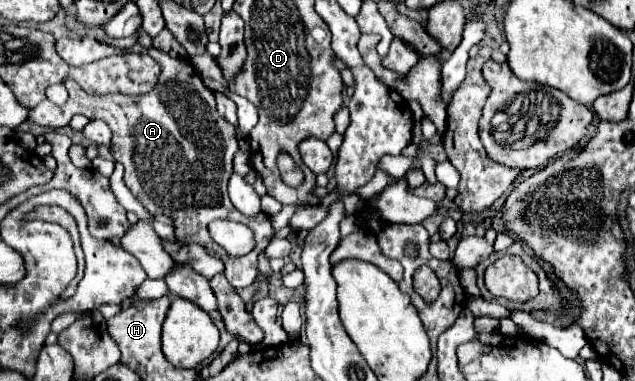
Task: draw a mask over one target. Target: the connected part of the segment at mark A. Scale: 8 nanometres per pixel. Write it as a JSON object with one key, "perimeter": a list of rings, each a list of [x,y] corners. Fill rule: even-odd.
{"perimeter":[[[140,44],[128,48],[132,52],[144,52],[148,56],[152,56],[156,62],[160,62],[162,66],[162,74],[160,74],[160,82],[158,86],[144,94],[144,96],[124,96],[124,94],[106,94],[106,96],[98,96],[98,94],[88,94],[84,92],[74,80],[66,80],[64,86],[70,94],[68,102],[64,106],[56,106],[52,102],[42,102],[38,104],[34,110],[30,110],[28,122],[38,124],[38,126],[46,126],[46,128],[62,128],[70,122],[70,118],[74,114],[84,114],[90,120],[104,120],[110,130],[112,130],[112,154],[114,160],[122,162],[126,172],[124,172],[124,182],[128,188],[152,188],[152,214],[164,214],[164,216],[172,216],[174,218],[174,232],[176,238],[184,240],[184,242],[196,242],[202,244],[210,256],[216,256],[218,260],[224,262],[226,266],[226,278],[234,288],[244,288],[250,286],[258,274],[258,256],[260,252],[270,244],[274,228],[270,224],[270,216],[264,212],[258,212],[256,216],[244,216],[240,210],[234,208],[234,204],[228,198],[228,190],[226,184],[230,180],[232,174],[232,158],[238,150],[238,140],[236,140],[236,128],[226,122],[218,112],[216,112],[216,102],[212,92],[204,86],[202,78],[196,74],[194,66],[190,64],[190,60],[186,58],[172,58],[166,52],[160,52],[156,48],[144,48]],[[218,218],[226,218],[226,220],[236,220],[236,222],[244,222],[254,230],[254,238],[256,238],[256,248],[246,254],[246,256],[230,256],[226,254],[208,234],[208,222],[218,220]]]}

